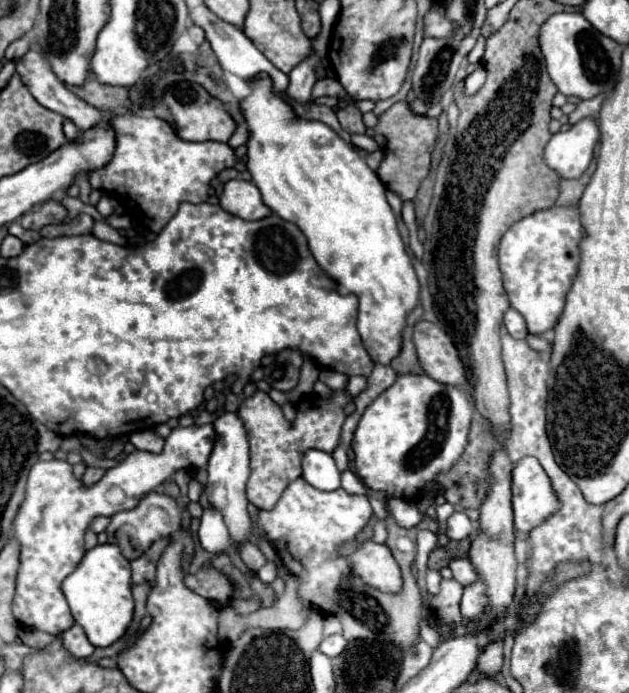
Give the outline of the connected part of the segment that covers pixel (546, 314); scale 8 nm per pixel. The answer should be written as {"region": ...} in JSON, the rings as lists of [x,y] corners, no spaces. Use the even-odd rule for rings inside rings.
{"region":[[[577,208],[539,210],[517,224],[513,224],[499,246],[499,264],[503,270],[503,284],[511,302],[511,308],[525,316],[531,334],[541,334],[557,324],[561,318],[567,290],[579,264],[579,240],[583,228]]]}

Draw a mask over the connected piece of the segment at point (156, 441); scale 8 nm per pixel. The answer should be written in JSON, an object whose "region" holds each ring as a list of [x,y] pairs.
{"region":[[[153,430],[145,432],[135,432],[131,434],[131,444],[139,450],[149,450],[149,452],[161,452],[163,450],[163,438],[159,438]]]}

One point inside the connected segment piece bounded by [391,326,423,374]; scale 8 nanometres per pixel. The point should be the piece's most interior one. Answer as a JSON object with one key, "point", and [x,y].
{"point":[407,362]}

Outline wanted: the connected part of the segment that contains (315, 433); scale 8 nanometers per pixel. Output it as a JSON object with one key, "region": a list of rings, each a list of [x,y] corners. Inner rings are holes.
{"region":[[[257,390],[251,398],[245,398],[239,406],[239,418],[245,424],[249,446],[251,446],[251,476],[247,482],[247,498],[251,504],[255,504],[259,510],[271,510],[283,490],[301,476],[301,460],[303,454],[311,448],[323,450],[331,454],[341,436],[341,426],[345,422],[345,404],[351,400],[347,390],[333,392],[331,400],[321,400],[315,406],[301,404],[297,408],[297,418],[293,424],[289,424],[281,412],[281,406],[277,406],[269,394]]]}

